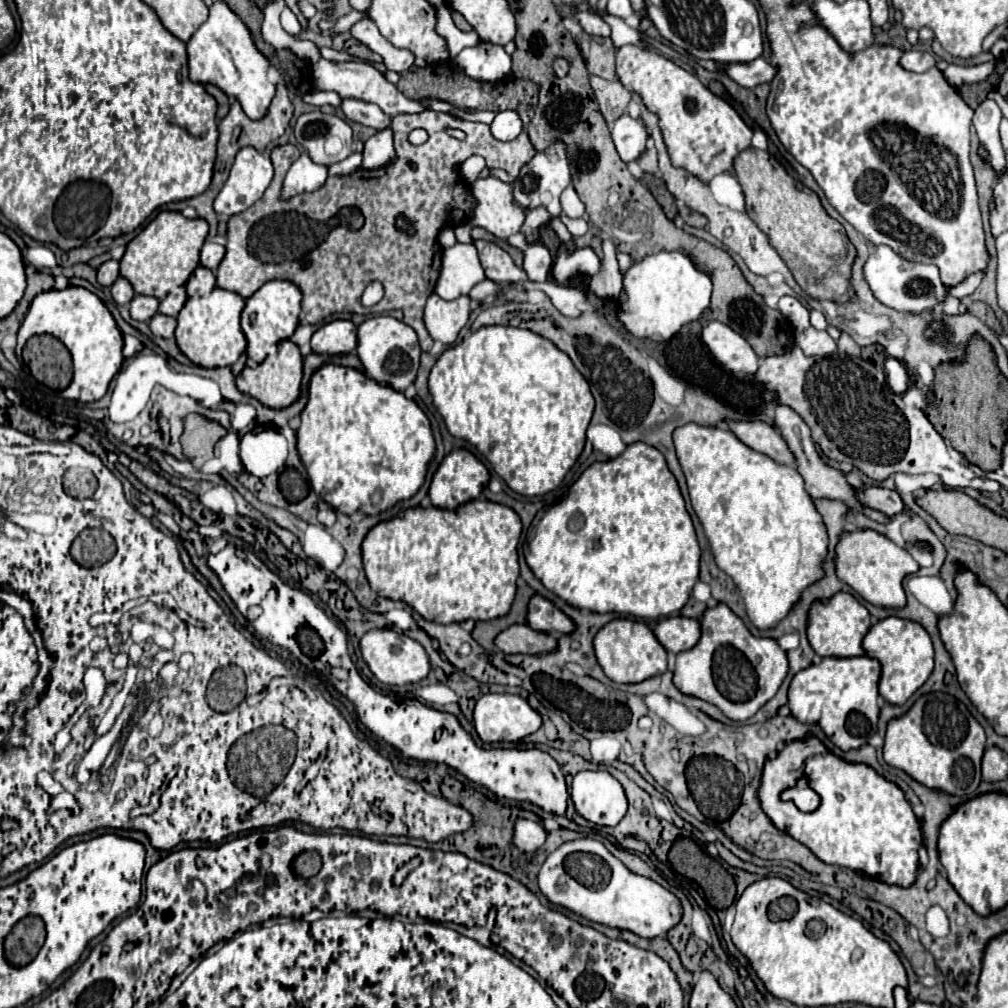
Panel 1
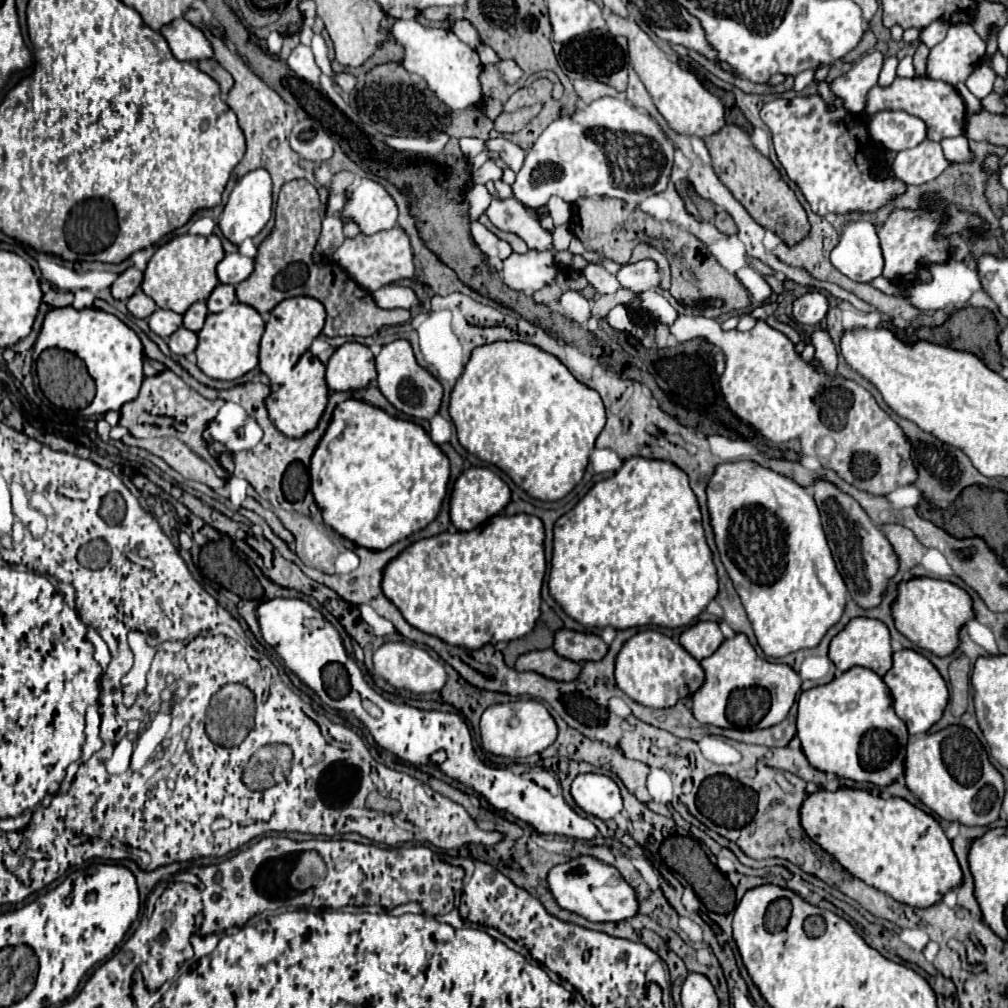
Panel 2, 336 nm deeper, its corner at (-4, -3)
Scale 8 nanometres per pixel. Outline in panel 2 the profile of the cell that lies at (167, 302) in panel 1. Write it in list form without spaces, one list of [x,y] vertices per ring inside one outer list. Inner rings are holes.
[[[198,301],[194,305],[190,305],[190,309],[182,315],[184,317],[184,327],[190,329],[190,331],[200,331],[202,325],[204,325],[204,319],[208,315],[208,309],[206,309],[206,303],[204,301]]]

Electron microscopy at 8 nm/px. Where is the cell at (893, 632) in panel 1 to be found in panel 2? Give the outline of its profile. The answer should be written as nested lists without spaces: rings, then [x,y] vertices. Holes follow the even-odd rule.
[[[902,649],[892,655],[892,669],[884,675],[884,683],[890,687],[896,715],[906,723],[910,735],[926,733],[940,717],[948,701],[946,681],[938,669],[918,651]]]

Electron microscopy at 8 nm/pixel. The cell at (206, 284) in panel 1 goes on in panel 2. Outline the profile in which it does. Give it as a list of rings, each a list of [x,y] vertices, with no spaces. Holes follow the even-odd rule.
[[[216,285],[214,291],[210,293],[210,297],[206,299],[206,305],[208,305],[208,311],[210,313],[218,313],[222,309],[226,309],[228,305],[232,305],[236,301],[236,293],[234,293],[234,287],[232,285]]]

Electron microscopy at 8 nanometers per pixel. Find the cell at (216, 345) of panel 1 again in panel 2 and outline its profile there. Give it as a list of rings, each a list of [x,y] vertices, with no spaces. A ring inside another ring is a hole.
[[[232,303],[226,311],[208,313],[202,331],[198,331],[196,359],[198,367],[212,379],[232,381],[252,371],[258,365],[258,343],[264,333],[264,319],[260,313],[244,303]]]

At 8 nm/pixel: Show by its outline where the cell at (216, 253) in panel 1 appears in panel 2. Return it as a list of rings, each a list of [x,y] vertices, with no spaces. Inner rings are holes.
[[[226,253],[224,259],[218,263],[216,271],[218,271],[220,283],[238,285],[254,271],[254,261],[240,253]]]

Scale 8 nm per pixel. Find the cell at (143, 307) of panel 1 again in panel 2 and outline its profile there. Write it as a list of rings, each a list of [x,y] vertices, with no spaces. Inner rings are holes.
[[[156,309],[148,317],[148,325],[156,335],[168,339],[178,327],[182,327],[182,315],[174,313],[174,311],[168,311],[168,309]]]

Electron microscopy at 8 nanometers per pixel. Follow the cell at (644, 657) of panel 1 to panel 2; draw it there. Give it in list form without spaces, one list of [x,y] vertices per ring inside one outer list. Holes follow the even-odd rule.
[[[646,629],[630,637],[616,657],[616,685],[636,703],[648,707],[672,707],[678,699],[690,697],[704,681],[700,663],[674,639]]]

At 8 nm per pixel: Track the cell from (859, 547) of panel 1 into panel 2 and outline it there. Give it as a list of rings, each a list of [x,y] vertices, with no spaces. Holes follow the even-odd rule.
[[[914,577],[910,581],[900,581],[898,597],[892,603],[892,617],[896,629],[912,643],[944,657],[958,647],[958,631],[968,619],[974,617],[974,611],[970,595],[954,583],[932,577]]]

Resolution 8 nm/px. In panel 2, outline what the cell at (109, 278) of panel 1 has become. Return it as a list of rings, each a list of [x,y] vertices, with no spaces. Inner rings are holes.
[[[136,267],[126,269],[112,283],[112,295],[114,295],[114,299],[126,301],[130,295],[134,295],[134,291],[140,287],[140,283],[142,283],[142,271],[138,271]]]

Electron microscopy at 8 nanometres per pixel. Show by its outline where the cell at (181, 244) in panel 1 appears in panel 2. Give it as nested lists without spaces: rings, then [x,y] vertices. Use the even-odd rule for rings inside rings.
[[[178,235],[156,249],[142,279],[142,291],[154,299],[160,309],[170,309],[176,313],[184,313],[192,303],[206,301],[212,289],[218,285],[216,265],[222,261],[224,249],[216,235]]]

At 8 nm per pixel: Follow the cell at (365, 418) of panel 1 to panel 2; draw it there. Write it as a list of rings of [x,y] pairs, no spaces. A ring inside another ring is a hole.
[[[346,399],[336,405],[310,461],[310,491],[322,511],[324,523],[358,547],[374,551],[386,549],[434,521],[446,497],[448,477],[448,457],[418,423],[390,417],[380,407],[370,407],[370,403],[362,403],[360,399]]]

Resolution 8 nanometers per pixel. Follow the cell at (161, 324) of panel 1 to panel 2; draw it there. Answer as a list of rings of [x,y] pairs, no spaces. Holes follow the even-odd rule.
[[[180,327],[178,331],[174,331],[174,335],[170,335],[170,339],[168,339],[168,347],[176,355],[188,355],[188,353],[192,353],[196,349],[196,343],[198,343],[196,333],[190,331],[190,329],[184,329],[184,327]]]

